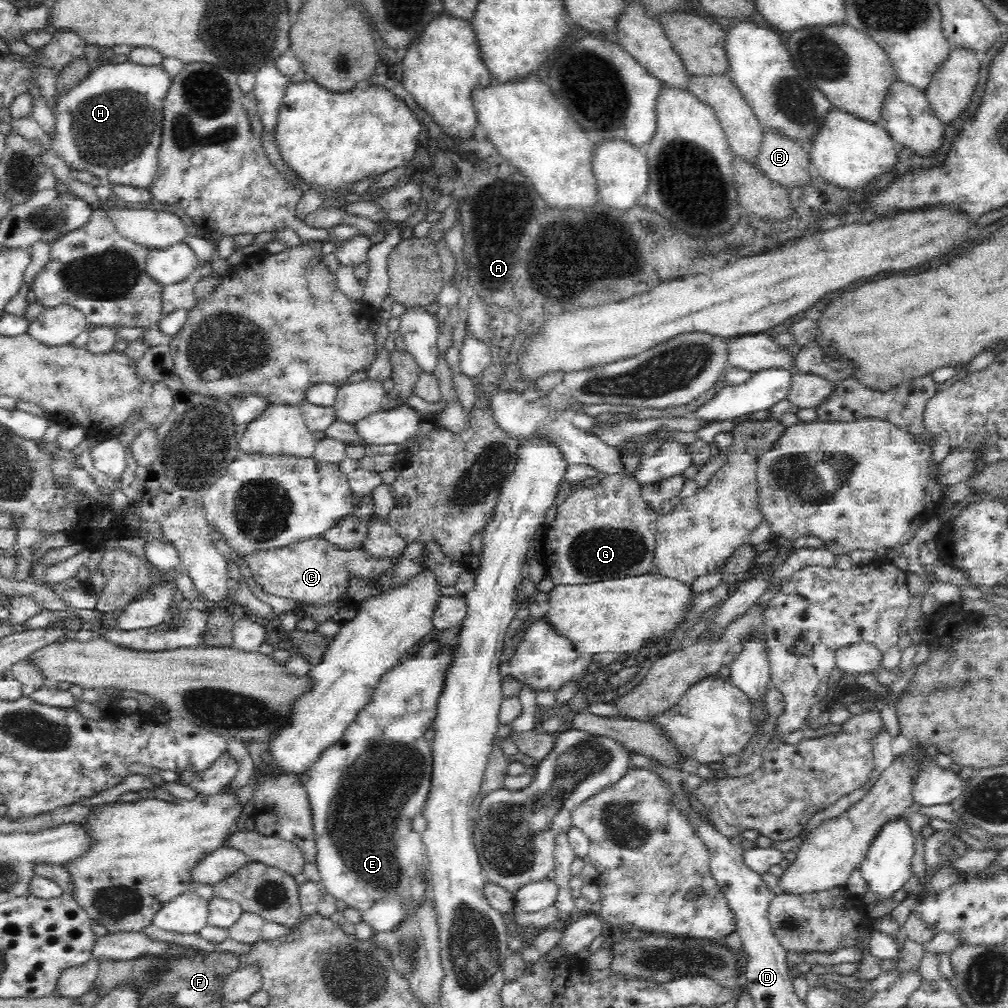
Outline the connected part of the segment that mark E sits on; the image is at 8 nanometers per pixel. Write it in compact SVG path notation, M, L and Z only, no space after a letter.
M439 640L428 642L425 647L420 648L418 654L410 660L404 660L397 665L394 665L384 676L380 677L380 682L376 685L375 692L370 699L370 702L358 713L356 719L346 730L342 738L336 744L328 746L318 762L305 775L305 787L310 798L310 808L312 809L313 834L317 843L317 860L319 879L323 882L323 888L329 894L332 894L337 900L342 900L348 905L348 908L356 909L362 915L362 921L366 922L372 928L373 934L380 932L390 932L398 926L402 926L409 919L414 919L418 910L427 904L429 894L429 868L427 868L425 858L425 847L421 840L421 834L418 834L412 828L413 818L419 814L425 803L425 798L428 796L429 786L431 785L431 770L432 770L432 751L431 743L426 741L424 734L426 730L432 728L433 722L437 715L438 698L444 690L446 684L446 676L448 670L452 666L452 658L454 658L455 646L451 644L443 644Z

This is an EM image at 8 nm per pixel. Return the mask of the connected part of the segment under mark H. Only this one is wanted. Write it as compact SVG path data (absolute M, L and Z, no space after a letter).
M122 62L104 64L89 70L78 84L57 92L53 102L54 132L46 134L48 144L58 160L71 169L91 172L104 182L148 189L158 167L157 150L161 143L163 98L171 78L160 66Z

